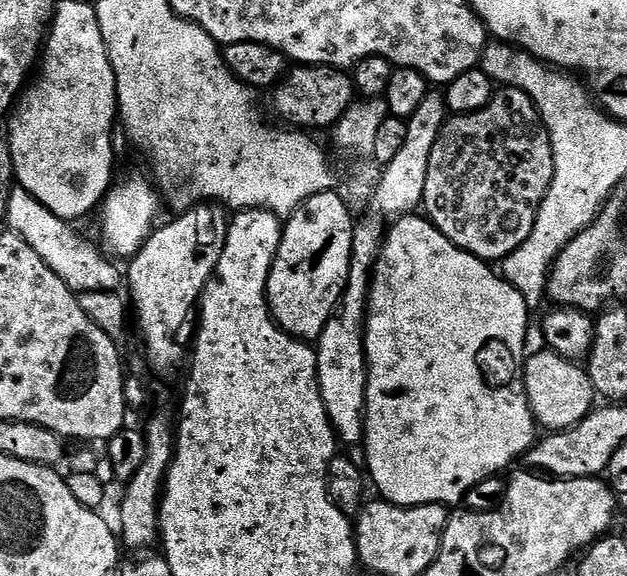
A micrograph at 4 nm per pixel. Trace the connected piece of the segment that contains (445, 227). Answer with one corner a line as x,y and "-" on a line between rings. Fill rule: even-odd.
504,87
492,96
486,107
473,113
458,113
445,120
434,151
430,151
422,209
436,229
459,249
489,263
500,263
530,239
534,219
553,179
554,151
536,104
530,95

